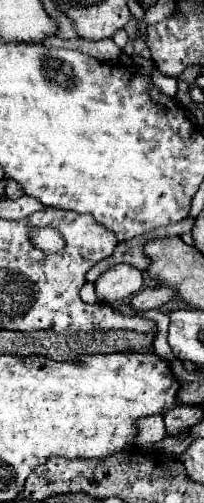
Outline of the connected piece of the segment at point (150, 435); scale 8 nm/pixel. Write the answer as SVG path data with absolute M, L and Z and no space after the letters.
M160 415L140 421L136 443L158 443L164 437L166 437L166 427L164 427L164 419Z

